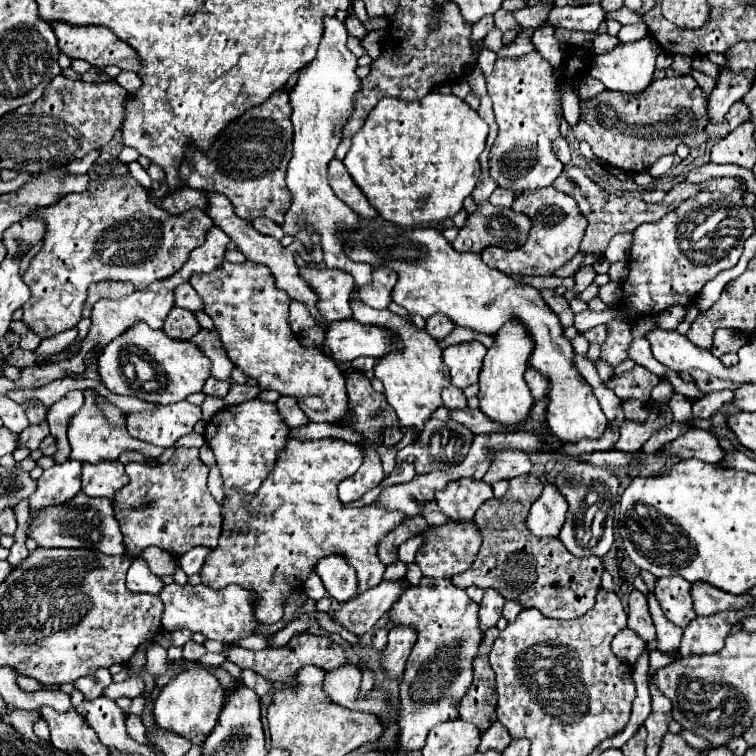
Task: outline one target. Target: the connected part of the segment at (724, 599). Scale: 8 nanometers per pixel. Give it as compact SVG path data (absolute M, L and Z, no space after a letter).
M695 583L691 591L693 591L693 607L697 617L707 617L723 611L741 611L755 603L751 595L739 595L739 597L727 595L725 591L717 591L707 583Z

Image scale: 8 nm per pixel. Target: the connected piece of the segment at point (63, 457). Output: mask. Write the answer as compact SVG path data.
M69 391L47 411L47 423L57 443L57 453L53 455L55 463L63 463L69 459L71 447L67 441L67 425L69 425L69 419L81 409L81 405L83 405L83 391Z

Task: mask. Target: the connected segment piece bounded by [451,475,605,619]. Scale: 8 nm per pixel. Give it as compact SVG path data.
M523 475L509 481L509 489L501 499L493 497L483 503L473 519L483 537L481 549L473 565L463 573L453 575L451 581L459 589L467 589L471 585L481 589L495 587L505 599L515 599L521 609L535 607L547 617L575 619L595 605L595 595L601 589L601 575L605 571L603 559L595 555L575 557L559 539L539 539L531 535L525 517L539 493L541 481L533 475Z

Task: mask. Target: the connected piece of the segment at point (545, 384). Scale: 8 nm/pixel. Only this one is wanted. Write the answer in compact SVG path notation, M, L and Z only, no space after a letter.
M529 367L529 369L525 371L525 381L527 381L527 385L529 385L529 389L531 389L531 393L533 393L535 399L543 397L543 395L549 391L549 387L551 387L549 379L547 379L541 371L537 371L537 369L533 369L533 367Z

